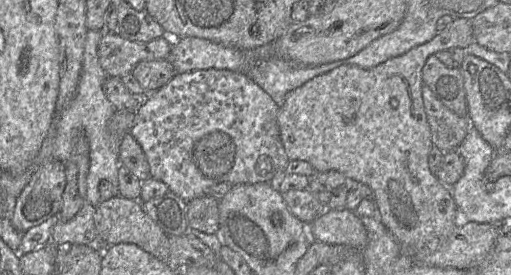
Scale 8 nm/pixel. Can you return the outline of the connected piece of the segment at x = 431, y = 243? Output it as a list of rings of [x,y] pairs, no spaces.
[[[457,18],[452,24],[438,34],[430,41],[412,48],[407,53],[391,58],[373,68],[364,69],[357,65],[341,65],[329,72],[320,74],[305,82],[300,87],[290,91],[283,105],[279,107],[277,121],[280,131],[280,137],[285,152],[289,160],[303,160],[312,165],[316,172],[327,172],[336,170],[342,173],[348,179],[368,185],[374,192],[374,203],[376,205],[376,216],[396,239],[402,247],[402,254],[412,257],[426,257],[435,252],[453,233],[454,229],[460,222],[459,210],[451,195],[451,188],[444,185],[434,174],[431,173],[428,165],[428,155],[433,146],[431,129],[425,112],[422,96],[422,70],[426,60],[431,55],[435,55],[442,50],[449,50],[454,47],[467,48],[473,42],[473,27],[470,19]]]

